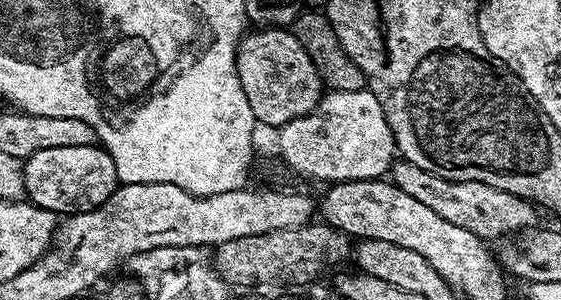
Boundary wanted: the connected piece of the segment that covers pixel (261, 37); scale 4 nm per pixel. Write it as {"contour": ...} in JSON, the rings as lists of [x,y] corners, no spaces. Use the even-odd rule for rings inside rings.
{"contour":[[[257,27],[252,31],[246,32],[237,44],[237,74],[243,95],[247,95],[247,103],[251,103],[254,122],[280,127],[291,123],[291,119],[307,115],[321,101],[323,86],[311,57],[303,51],[303,43],[285,27]]]}

